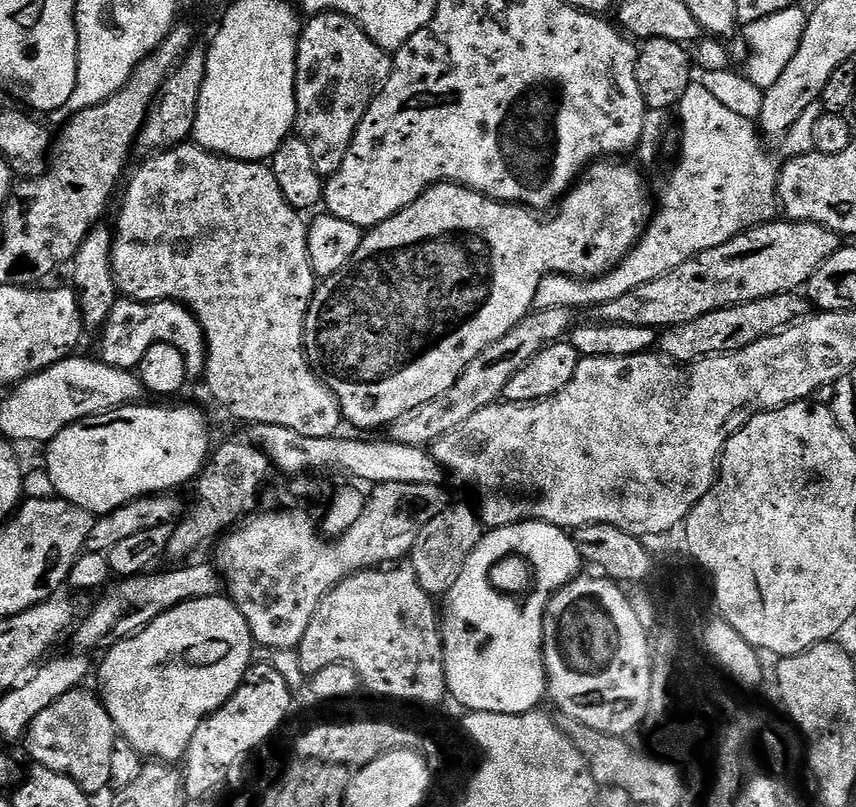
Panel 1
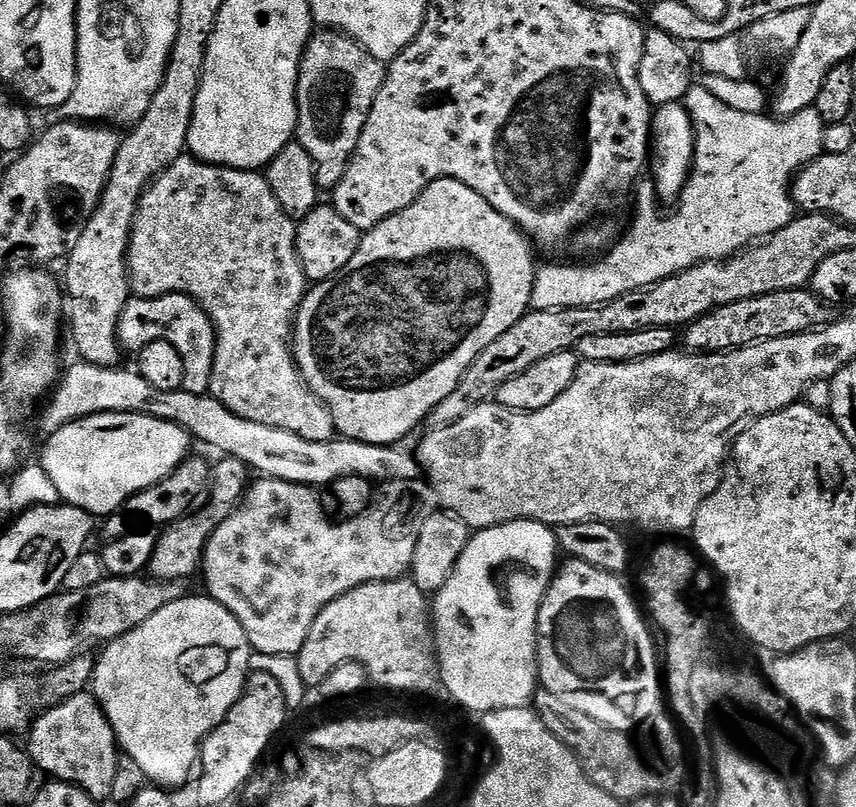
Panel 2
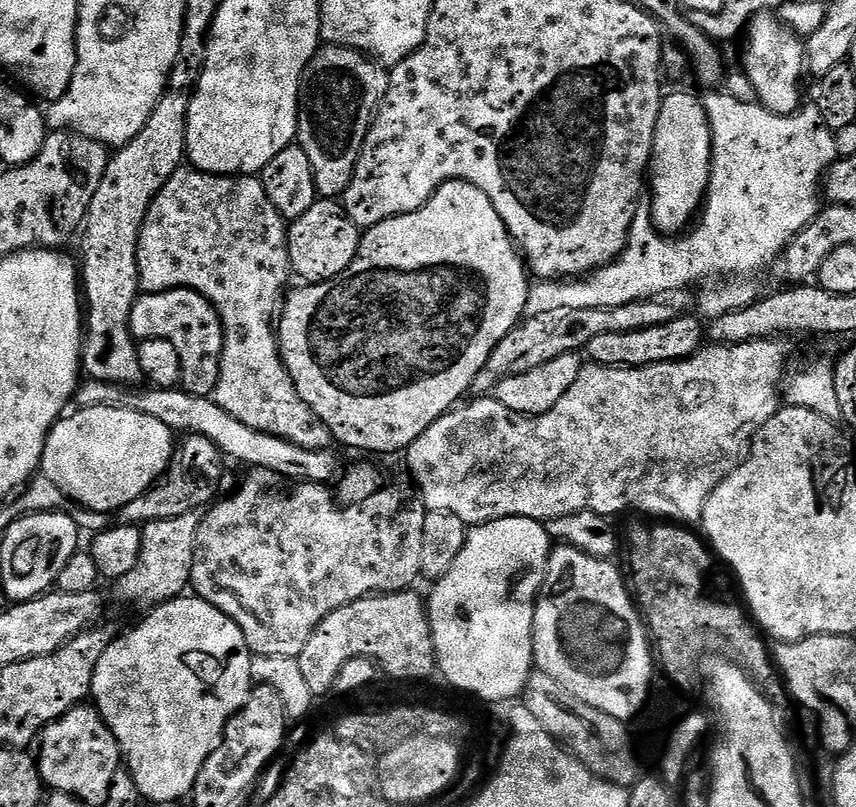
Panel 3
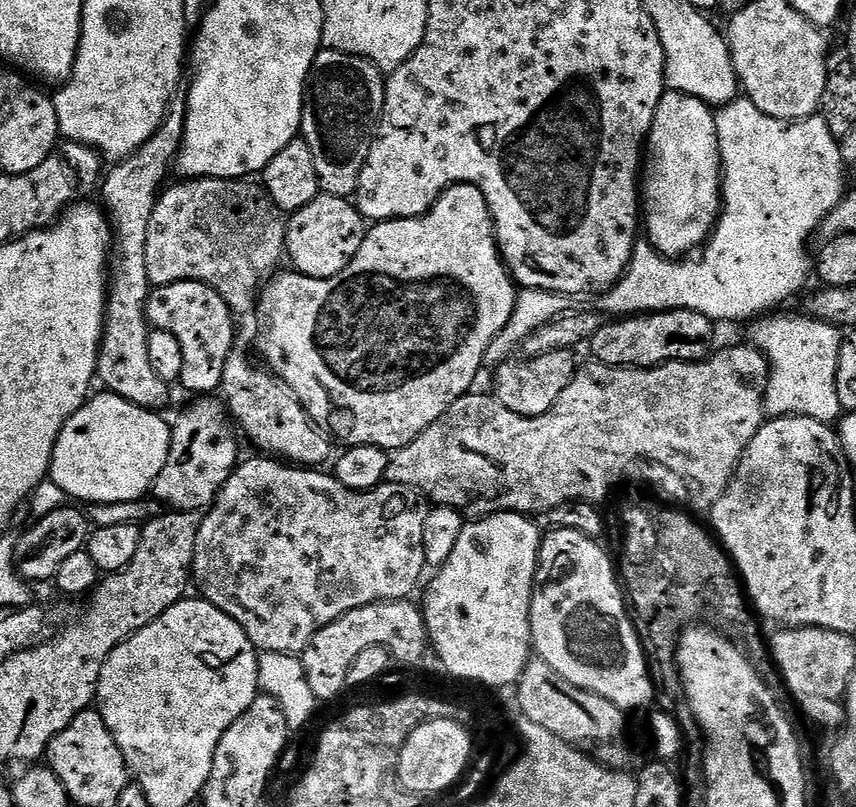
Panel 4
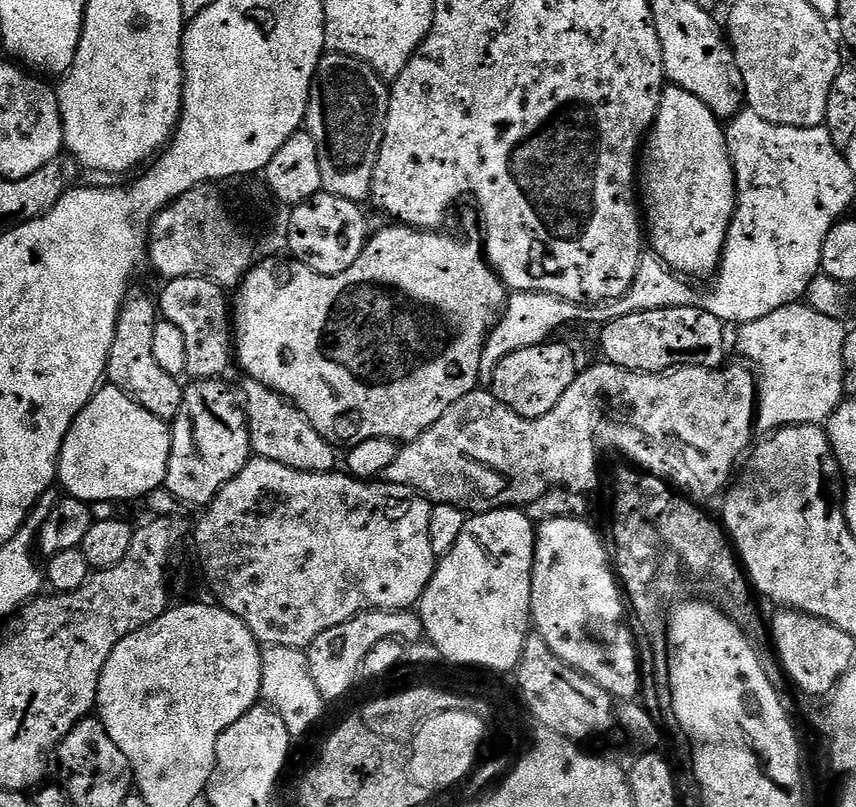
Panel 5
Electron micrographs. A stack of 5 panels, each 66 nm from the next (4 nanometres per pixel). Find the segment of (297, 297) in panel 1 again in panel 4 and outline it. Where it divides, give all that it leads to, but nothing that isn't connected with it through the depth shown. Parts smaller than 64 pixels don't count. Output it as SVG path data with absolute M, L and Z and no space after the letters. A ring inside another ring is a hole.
M205 176L197 180L184 178L179 182L181 184L176 184L173 188L165 187L161 191L150 214L150 226L146 234L146 274L149 285L159 286L173 284L179 280L197 280L210 286L232 311L234 323L239 329L239 343L248 344L251 340L253 343L258 336L260 289L281 267L280 259L283 261L286 256L285 221L259 183L249 182L247 179L215 180ZM233 347L228 355L219 387L219 391L224 392L222 400L235 425L248 435L250 443L257 444L264 451L261 453L313 470L324 466L328 455L329 460L333 455L333 441L312 423L310 414L302 402L298 402L294 390L290 390L280 377L273 376L267 367L255 368L247 350L240 347Z

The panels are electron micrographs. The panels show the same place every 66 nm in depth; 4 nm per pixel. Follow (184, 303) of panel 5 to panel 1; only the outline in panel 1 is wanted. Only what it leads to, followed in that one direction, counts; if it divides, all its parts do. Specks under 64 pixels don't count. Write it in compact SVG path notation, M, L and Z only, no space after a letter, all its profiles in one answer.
M117 299L110 318L99 329L99 359L112 368L139 369L142 354L155 344L169 344L182 350L186 358L189 377L200 378L204 374L204 363L208 357L208 343L204 340L202 326L191 309L172 300L158 300L155 304L144 304L141 300Z

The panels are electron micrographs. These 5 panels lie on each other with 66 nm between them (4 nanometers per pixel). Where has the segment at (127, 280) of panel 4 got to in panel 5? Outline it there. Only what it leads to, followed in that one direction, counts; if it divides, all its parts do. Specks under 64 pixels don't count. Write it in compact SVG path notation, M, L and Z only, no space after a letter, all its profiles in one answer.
M129 295L116 323L114 346L110 350L106 380L111 387L125 389L136 403L165 422L175 421L184 401L184 388L175 376L166 374L154 359L154 330L158 323L158 304L148 296Z

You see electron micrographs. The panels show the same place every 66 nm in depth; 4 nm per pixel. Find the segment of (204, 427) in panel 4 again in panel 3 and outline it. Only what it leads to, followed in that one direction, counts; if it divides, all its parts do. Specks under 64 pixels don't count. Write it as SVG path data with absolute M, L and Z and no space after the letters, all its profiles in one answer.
M189 435L185 440L188 441L181 448L179 445L163 479L143 496L134 498L134 502L130 502L125 508L120 509L119 523L143 526L166 518L182 518L182 514L200 512L204 508L203 504L208 506L213 503L212 487L220 480L222 453L205 436Z

